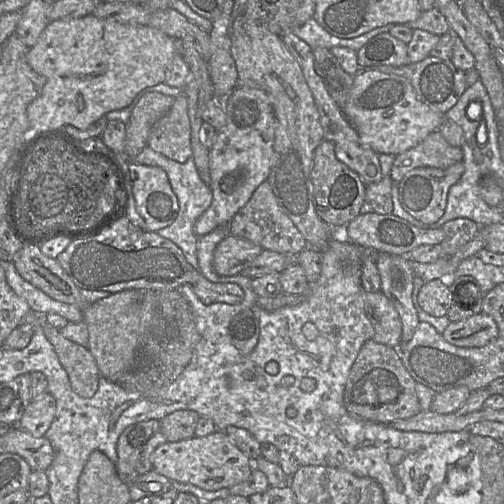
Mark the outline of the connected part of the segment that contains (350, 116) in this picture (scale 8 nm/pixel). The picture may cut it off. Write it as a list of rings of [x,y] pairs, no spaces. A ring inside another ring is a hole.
[[[361,69],[355,75],[352,89],[342,112],[356,129],[360,142],[364,146],[378,154],[396,156],[422,142],[428,134],[439,129],[446,118],[446,113],[434,111],[425,104],[406,78],[372,69]]]

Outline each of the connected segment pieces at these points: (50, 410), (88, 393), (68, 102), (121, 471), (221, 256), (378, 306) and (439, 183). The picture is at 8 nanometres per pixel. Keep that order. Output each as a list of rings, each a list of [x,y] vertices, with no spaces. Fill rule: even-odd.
[[[45,392],[30,401],[18,427],[35,437],[44,436],[54,418],[55,411],[55,398]]]
[[[44,322],[44,333],[67,372],[73,391],[82,398],[94,396],[101,375],[89,349],[65,338],[47,322]]]
[[[93,14],[50,22],[26,56],[30,67],[46,79],[41,94],[27,107],[30,124],[30,133],[27,135],[57,132],[64,130],[65,126],[86,130],[108,112],[130,105],[145,88],[163,83],[167,69],[177,52],[176,40],[147,25],[123,24],[99,19]]]
[[[151,419],[138,422],[125,428],[117,441],[117,461],[115,463],[119,478],[127,485],[136,478],[153,469],[151,454],[161,444],[167,442],[161,429],[161,420]]]
[[[228,234],[214,250],[213,268],[221,276],[236,275],[262,251],[259,245]]]
[[[380,291],[364,294],[365,310],[374,327],[373,340],[398,348],[402,341],[402,322],[393,303]]]
[[[463,161],[445,168],[420,167],[398,183],[402,207],[424,224],[434,224],[445,213],[448,193],[465,171]]]

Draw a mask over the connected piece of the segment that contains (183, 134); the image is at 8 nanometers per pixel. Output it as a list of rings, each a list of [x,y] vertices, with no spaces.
[[[184,94],[179,95],[170,110],[152,125],[148,146],[180,163],[192,156],[188,102]]]

